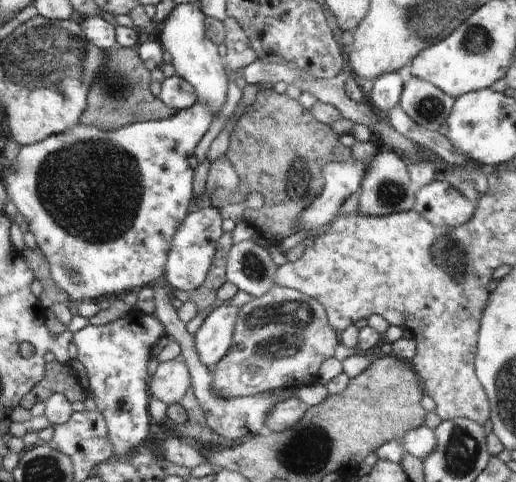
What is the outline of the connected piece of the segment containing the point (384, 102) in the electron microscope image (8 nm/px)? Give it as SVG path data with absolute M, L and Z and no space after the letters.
M398 70L382 73L373 82L374 86L370 91L371 107L376 113L387 118L394 106L398 105L405 82Z

